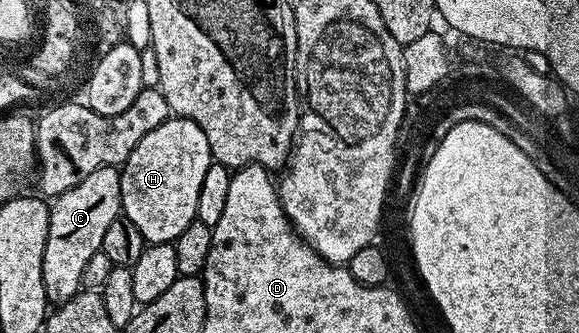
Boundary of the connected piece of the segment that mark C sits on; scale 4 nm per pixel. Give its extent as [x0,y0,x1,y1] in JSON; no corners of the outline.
[42,167,122,304]

